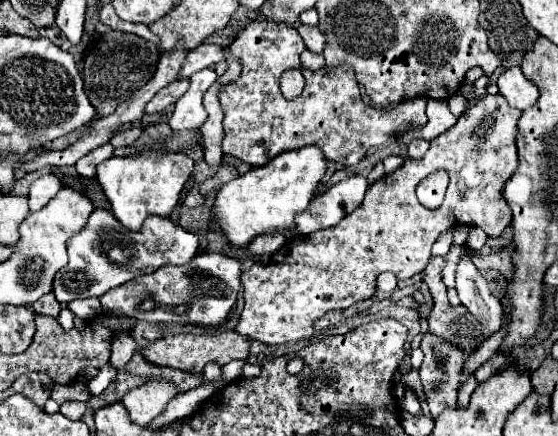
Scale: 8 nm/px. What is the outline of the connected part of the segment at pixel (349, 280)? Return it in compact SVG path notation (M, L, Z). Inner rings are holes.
M501 93L485 95L471 109L467 109L451 129L431 141L431 147L423 159L413 161L411 157L405 157L405 165L401 169L383 175L379 181L369 185L363 203L353 213L349 213L339 225L315 231L305 237L295 237L271 257L271 263L253 263L247 271L241 273L245 307L241 311L235 331L267 345L309 339L315 333L317 319L325 317L331 311L347 309L359 301L371 299L375 293L375 277L379 273L391 271L401 281L421 273L431 259L431 247L437 237L455 223L463 221L467 225L477 225L487 235L499 237L501 231L511 223L511 209L501 189L511 177L511 173L517 169L515 137L519 117L521 111L509 107L507 99ZM435 171L447 171L449 187L443 205L437 209L427 209L417 201L415 189L421 179Z

